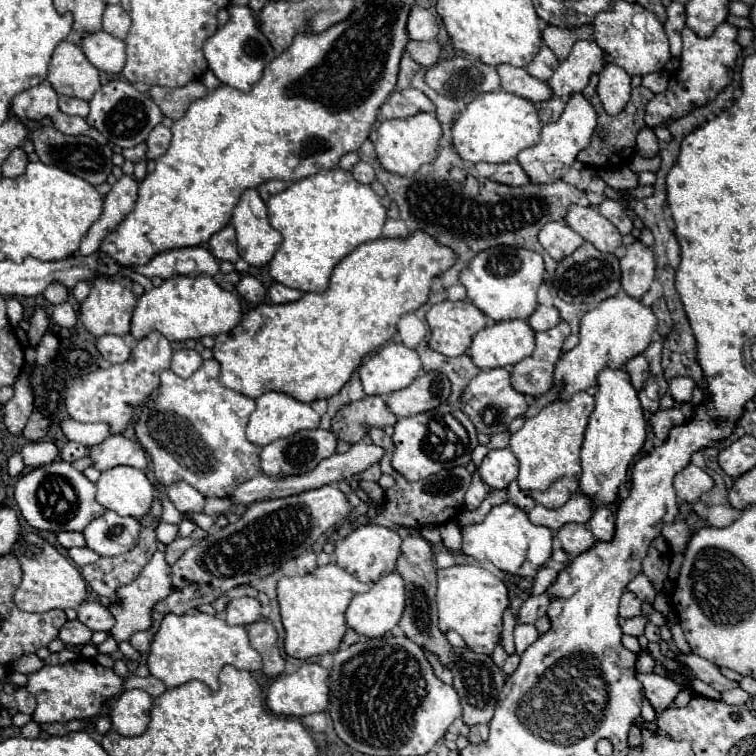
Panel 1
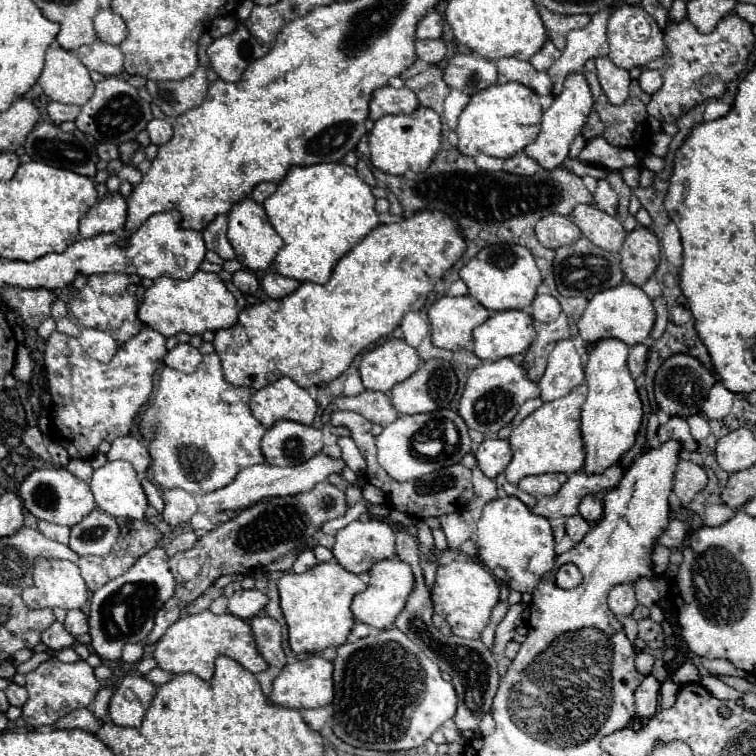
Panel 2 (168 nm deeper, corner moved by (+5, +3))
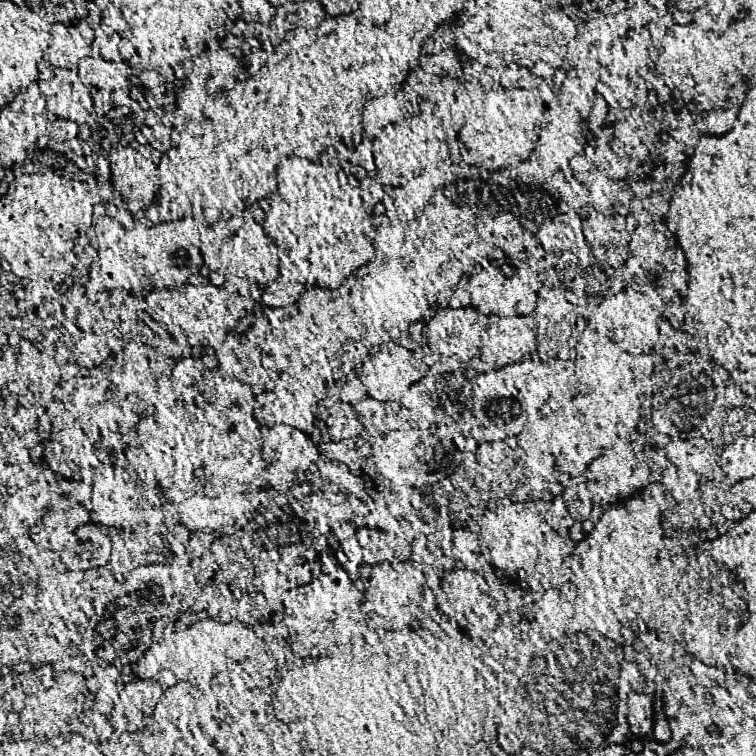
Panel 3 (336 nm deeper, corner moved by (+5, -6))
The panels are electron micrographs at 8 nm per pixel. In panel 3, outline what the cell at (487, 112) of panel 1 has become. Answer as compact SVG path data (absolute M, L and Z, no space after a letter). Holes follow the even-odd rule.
M506 87L484 93L480 101L482 103L478 111L458 133L462 161L468 165L484 167L488 171L520 165L526 157L530 157L538 133L542 131L542 121L546 113L544 101L532 89L506 89Z

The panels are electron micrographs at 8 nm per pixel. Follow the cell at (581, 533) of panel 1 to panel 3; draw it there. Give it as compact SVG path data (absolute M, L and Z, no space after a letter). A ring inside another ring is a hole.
M590 519L576 521L576 523L574 523L574 527L570 529L570 533L572 533L572 539L578 543L578 541L580 541L584 535L588 535L588 533L592 531L592 527L594 527L594 525L592 525L592 521L590 521Z

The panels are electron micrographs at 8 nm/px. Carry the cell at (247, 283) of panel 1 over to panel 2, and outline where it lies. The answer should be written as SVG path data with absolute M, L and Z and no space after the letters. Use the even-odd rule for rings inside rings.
M238 270L238 272L234 272L232 282L234 282L234 286L236 286L240 292L244 292L244 294L254 294L254 292L258 290L258 280L256 280L256 276L254 276L252 272L248 272L248 270Z

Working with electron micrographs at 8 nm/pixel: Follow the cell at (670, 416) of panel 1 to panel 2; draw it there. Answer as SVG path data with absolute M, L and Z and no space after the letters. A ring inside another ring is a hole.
M676 416L670 418L664 426L658 428L658 440L660 440L660 442L678 440L680 446L682 446L682 450L688 450L688 452L698 450L698 442L692 438L686 420L684 420L684 418L676 418Z

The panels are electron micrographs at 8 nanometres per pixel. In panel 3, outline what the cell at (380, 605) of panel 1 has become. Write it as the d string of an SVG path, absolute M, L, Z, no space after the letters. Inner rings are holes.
M388 561L372 569L370 587L366 589L366 599L360 607L362 621L374 631L398 631L412 623L418 613L418 603L422 597L422 571L410 561Z

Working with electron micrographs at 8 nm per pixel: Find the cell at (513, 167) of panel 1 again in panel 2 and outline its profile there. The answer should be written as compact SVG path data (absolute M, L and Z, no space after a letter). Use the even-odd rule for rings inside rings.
M520 152L504 162L504 170L518 174L518 176L532 176L534 172L540 170L540 164L536 160L532 160L530 156L526 156L524 152Z

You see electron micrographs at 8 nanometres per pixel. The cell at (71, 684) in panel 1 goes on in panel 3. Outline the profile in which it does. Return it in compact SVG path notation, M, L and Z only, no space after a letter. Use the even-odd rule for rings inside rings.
M40 665L32 671L30 689L26 691L26 707L18 713L18 719L28 739L42 741L42 739L50 739L54 735L54 729L64 731L68 721L76 713L92 709L92 701L94 695L86 689L84 677L80 673L74 673L70 669L64 673L56 673L50 665Z

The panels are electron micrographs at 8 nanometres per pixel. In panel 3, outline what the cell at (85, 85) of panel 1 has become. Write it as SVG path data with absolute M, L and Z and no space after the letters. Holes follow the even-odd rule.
M48 61L38 63L38 93L44 109L60 119L84 123L92 113L92 97L74 69L52 67Z

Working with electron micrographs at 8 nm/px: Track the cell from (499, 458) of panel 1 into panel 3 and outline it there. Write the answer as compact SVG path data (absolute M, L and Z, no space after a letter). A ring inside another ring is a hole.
M504 441L496 443L480 443L476 451L478 473L484 481L502 479L514 465L514 453Z

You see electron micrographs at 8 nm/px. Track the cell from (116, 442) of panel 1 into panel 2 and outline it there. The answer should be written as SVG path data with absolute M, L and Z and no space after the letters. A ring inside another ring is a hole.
M218 354L204 356L200 368L194 374L184 374L166 366L160 372L158 386L152 398L146 402L140 416L140 434L146 444L134 436L122 436L112 442L108 460L128 460L138 474L146 472L152 464L154 480L164 490L182 488L190 494L202 494L202 492L214 492L218 488L224 488L226 484L234 480L234 476L242 468L248 468L254 464L266 464L266 458L262 456L262 450L260 450L260 440L266 428L252 416L248 406L250 396L252 396L250 388L240 388L224 380Z

